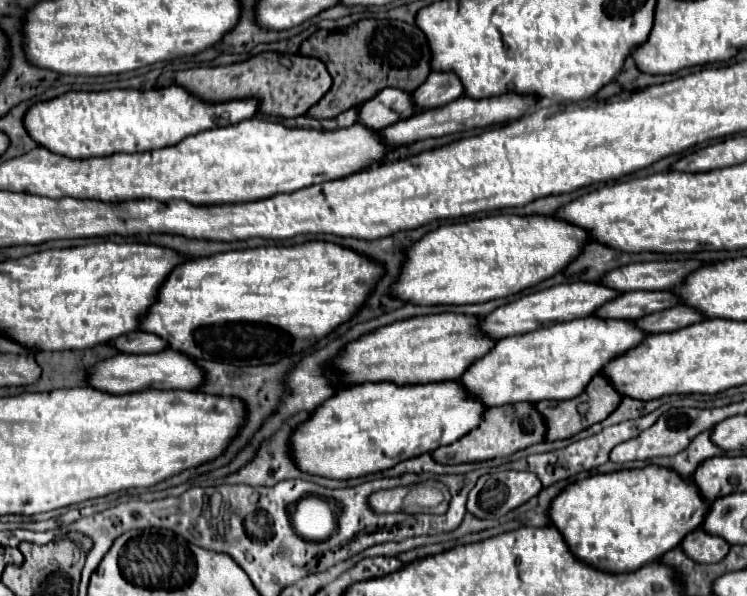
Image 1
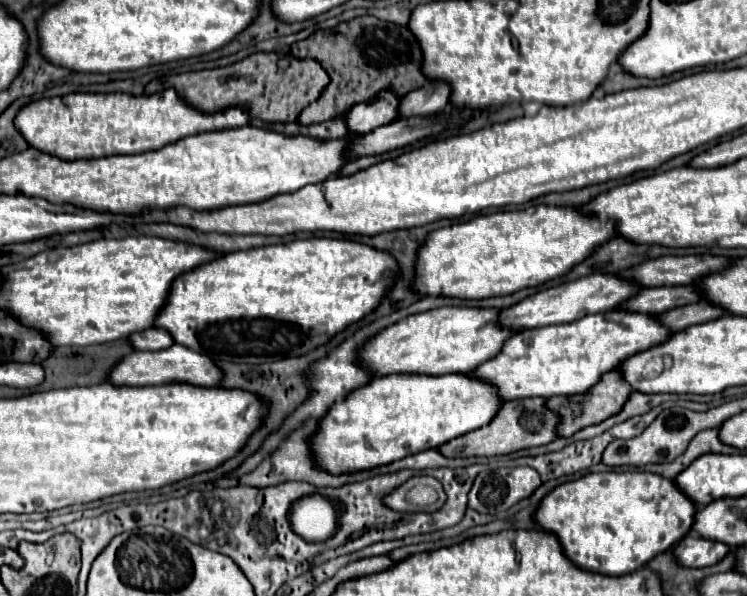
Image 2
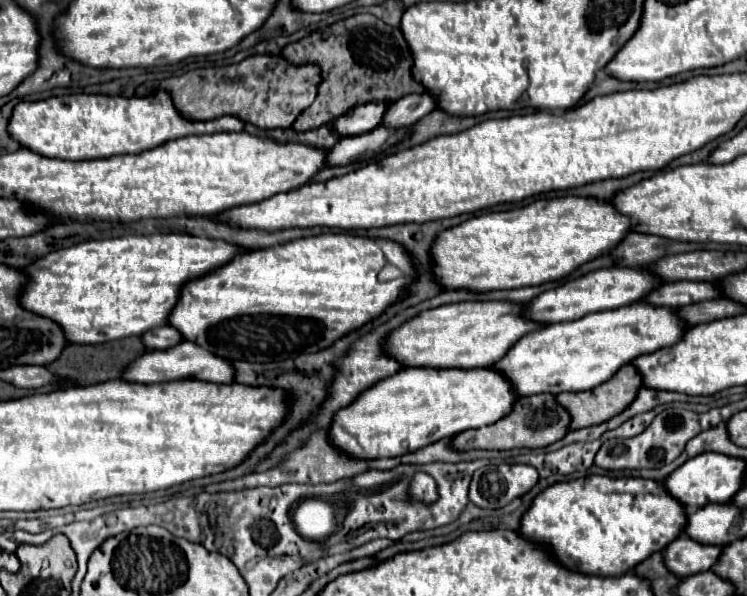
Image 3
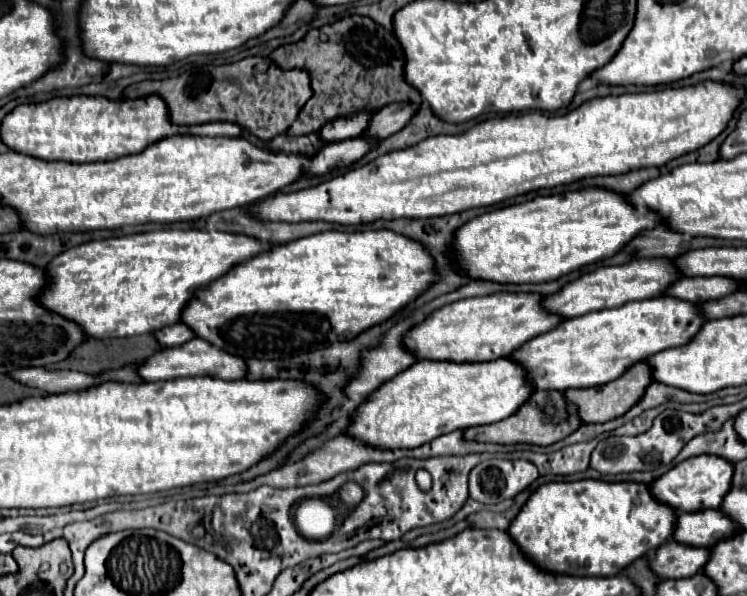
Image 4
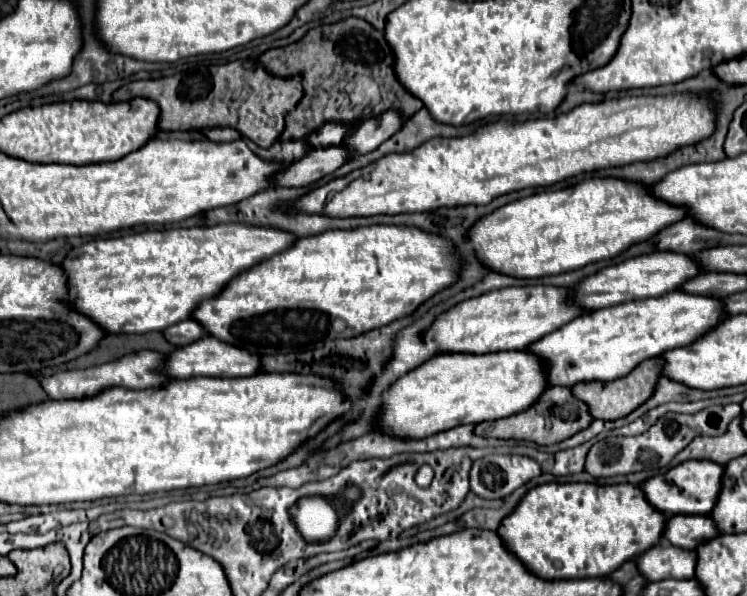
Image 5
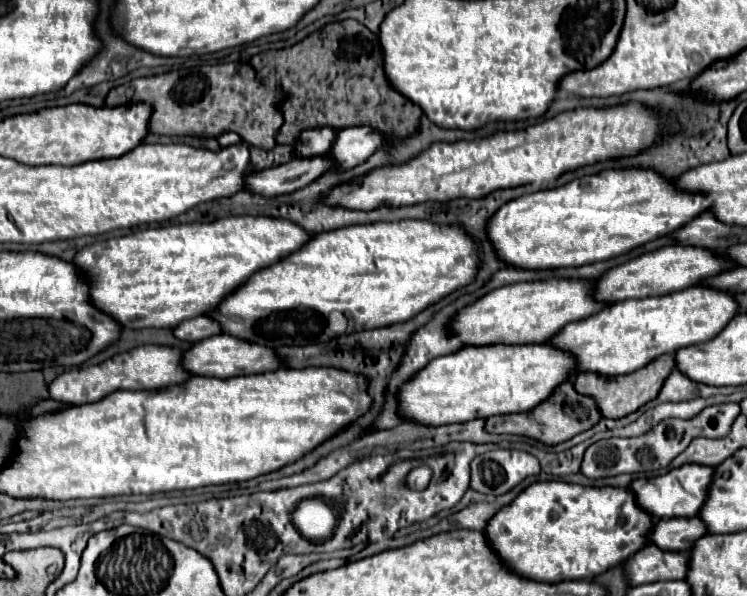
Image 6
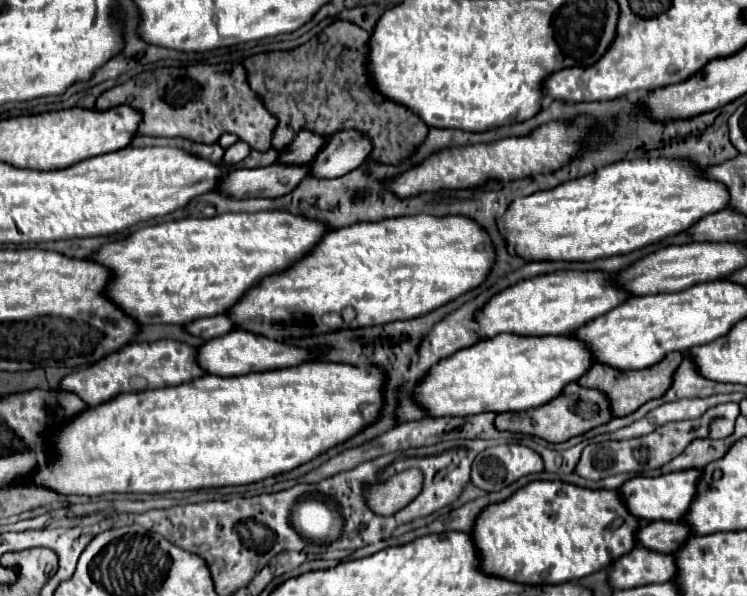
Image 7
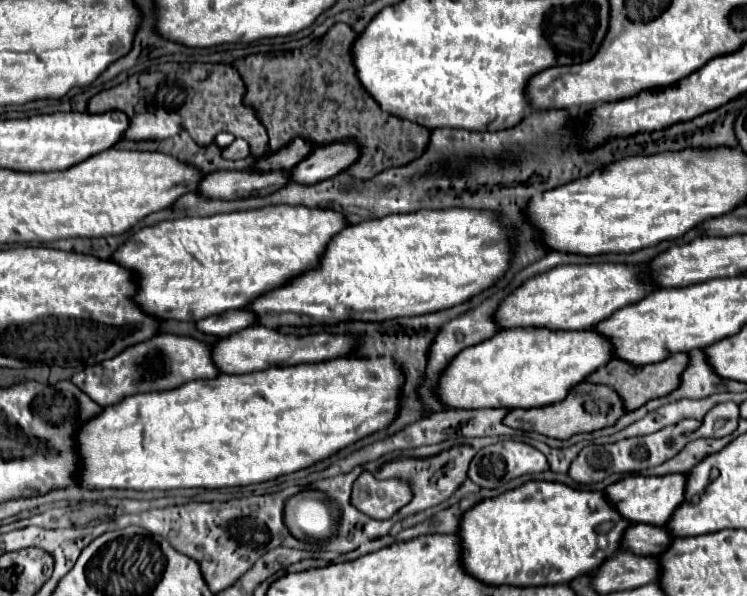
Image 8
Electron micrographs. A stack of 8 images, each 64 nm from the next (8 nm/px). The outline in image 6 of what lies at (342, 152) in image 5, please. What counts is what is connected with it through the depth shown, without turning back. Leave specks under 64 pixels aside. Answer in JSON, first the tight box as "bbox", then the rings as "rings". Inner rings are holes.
{"bbox":[246,154,334,196],"rings":[[[328,154],[294,158],[288,164],[254,172],[254,176],[250,174],[246,178],[246,188],[264,196],[280,196],[312,184],[322,174],[326,174],[332,166],[334,166],[334,158],[330,158]]]}

